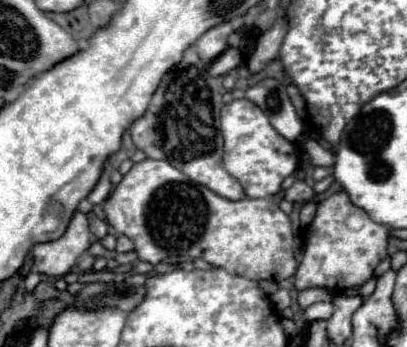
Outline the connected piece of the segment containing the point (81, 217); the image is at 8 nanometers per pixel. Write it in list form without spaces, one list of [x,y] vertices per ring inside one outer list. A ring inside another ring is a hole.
[[[81,212],[73,214],[65,234],[59,240],[35,244],[31,254],[35,268],[47,276],[65,276],[91,246],[89,218]]]

